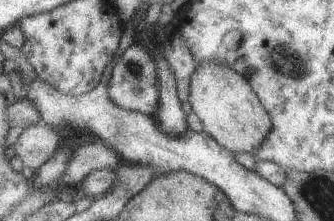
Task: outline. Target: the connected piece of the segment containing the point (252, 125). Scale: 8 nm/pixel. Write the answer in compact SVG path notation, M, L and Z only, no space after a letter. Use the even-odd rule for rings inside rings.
M211 62L211 64L203 64L196 68L191 78L189 102L193 106L193 112L199 114L205 122L208 133L219 140L225 148L229 148L235 153L257 152L257 148L263 146L265 140L269 139L269 134L273 133L273 116L251 81L235 68L225 66L221 62Z

